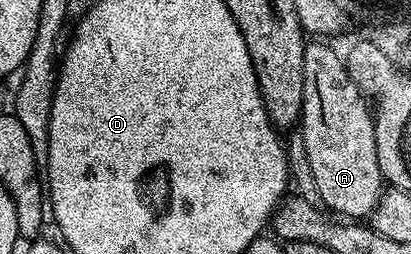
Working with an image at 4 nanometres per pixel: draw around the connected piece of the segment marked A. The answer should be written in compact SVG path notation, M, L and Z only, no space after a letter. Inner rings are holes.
M316 38L304 45L304 101L298 132L304 138L306 154L310 158L310 170L314 174L319 203L325 209L333 208L328 209L333 213L341 212L336 214L344 218L368 218L386 190L386 181L378 166L374 112L364 93L354 86L344 65L344 56L336 53L328 44L331 43Z

